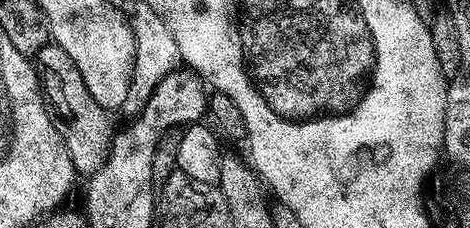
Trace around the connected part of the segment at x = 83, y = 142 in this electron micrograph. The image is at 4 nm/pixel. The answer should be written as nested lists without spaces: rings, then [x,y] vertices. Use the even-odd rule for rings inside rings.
[[[56,43],[48,44],[34,56],[34,66],[40,81],[40,89],[44,93],[45,104],[51,114],[54,125],[66,145],[66,153],[70,153],[70,161],[74,161],[77,176],[93,175],[108,160],[112,148],[113,116],[86,89],[86,81],[82,81],[82,73],[78,73],[78,65],[74,65],[70,53]]]

